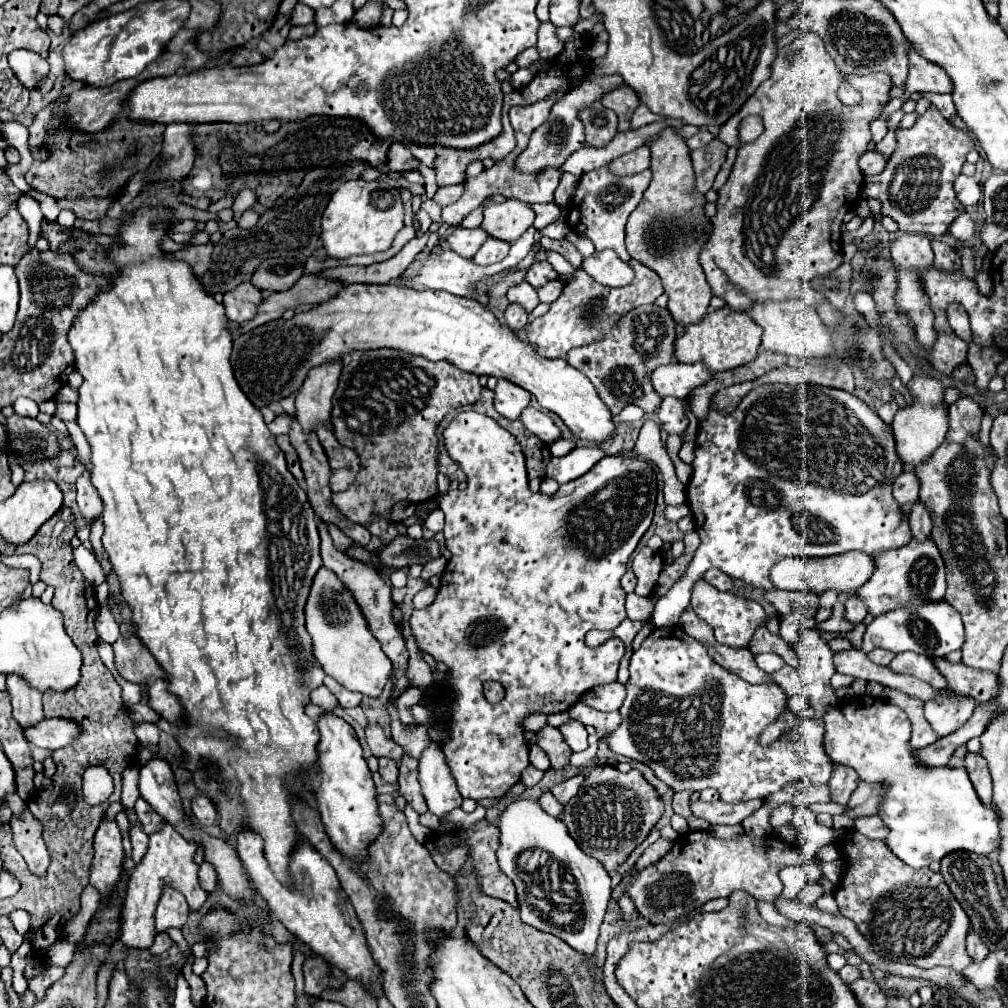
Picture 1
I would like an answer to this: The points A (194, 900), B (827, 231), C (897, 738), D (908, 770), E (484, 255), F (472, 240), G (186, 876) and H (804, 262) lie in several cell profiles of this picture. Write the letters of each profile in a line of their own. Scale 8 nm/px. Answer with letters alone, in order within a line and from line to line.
A G
B H
C D
E
F

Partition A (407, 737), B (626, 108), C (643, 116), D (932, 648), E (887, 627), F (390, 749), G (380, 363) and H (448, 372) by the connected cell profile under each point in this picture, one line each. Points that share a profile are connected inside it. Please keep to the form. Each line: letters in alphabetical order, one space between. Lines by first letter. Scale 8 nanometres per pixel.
A
B
C
D E
F
G H

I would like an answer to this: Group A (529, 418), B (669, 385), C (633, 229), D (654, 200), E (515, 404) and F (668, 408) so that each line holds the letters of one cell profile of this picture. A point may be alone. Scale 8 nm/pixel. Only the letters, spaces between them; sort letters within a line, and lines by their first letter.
A
B
C D
E
F

